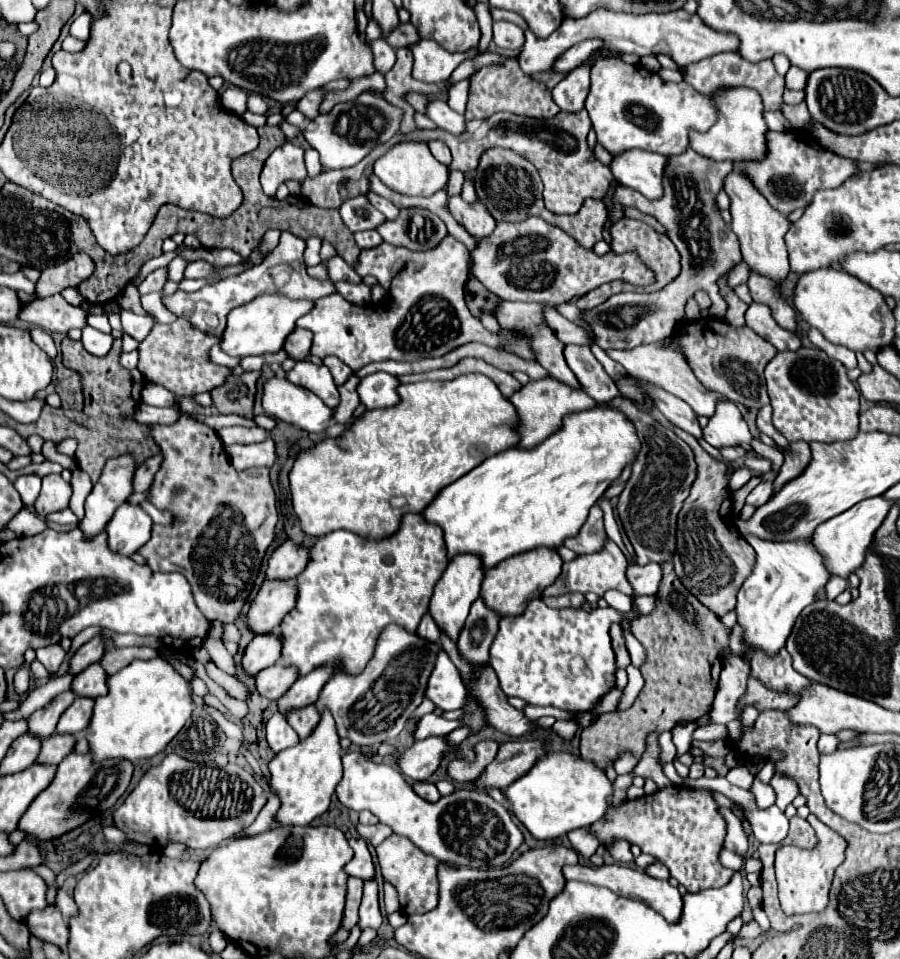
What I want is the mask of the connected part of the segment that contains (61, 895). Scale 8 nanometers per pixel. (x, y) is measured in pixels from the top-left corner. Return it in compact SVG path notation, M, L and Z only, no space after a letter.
M60 890L60 892L56 894L56 908L62 912L64 918L70 918L70 916L74 916L74 914L78 912L72 896L68 896L64 890Z

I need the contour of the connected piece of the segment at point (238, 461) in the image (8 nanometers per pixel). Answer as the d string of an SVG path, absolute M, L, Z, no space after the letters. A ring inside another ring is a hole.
M272 438L264 440L262 444L252 444L252 446L228 446L226 452L228 452L228 458L236 470L238 468L244 470L244 468L252 468L252 466L270 468L276 458Z

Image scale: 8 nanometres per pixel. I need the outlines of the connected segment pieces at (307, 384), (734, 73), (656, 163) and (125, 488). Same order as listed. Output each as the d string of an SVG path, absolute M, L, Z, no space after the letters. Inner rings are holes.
M310 360L308 362L298 362L286 376L292 384L304 386L306 390L314 392L328 408L338 406L338 388L332 382L330 370L322 364L316 366Z
M727 52L704 58L702 62L694 62L682 70L684 80L696 88L702 94L716 96L724 88L736 88L736 86L746 86L756 92L760 92L764 100L764 110L778 110L782 104L782 90L784 90L784 78L774 70L772 60L762 60L756 64L750 64L742 60L737 53Z
M628 150L612 160L610 170L616 182L642 192L650 200L662 198L662 178L668 158L644 150Z
M130 456L114 458L106 464L100 480L86 498L86 514L78 524L86 540L98 536L114 516L116 508L132 494L132 474L134 460Z

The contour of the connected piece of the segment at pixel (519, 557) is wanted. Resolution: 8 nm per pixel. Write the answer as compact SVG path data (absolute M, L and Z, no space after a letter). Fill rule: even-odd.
M532 550L530 554L516 554L514 558L502 560L498 566L484 572L480 598L484 604L500 616L518 616L524 612L524 602L528 604L536 590L550 586L562 570L562 560L556 550Z

